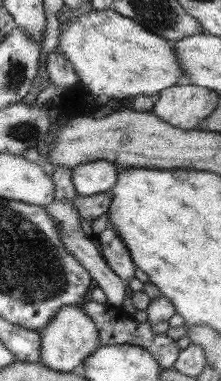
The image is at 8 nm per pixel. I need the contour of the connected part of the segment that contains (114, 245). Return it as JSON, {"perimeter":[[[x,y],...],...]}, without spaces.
{"perimeter":[[[107,227],[106,230],[98,234],[97,239],[98,244],[101,246],[100,256],[113,274],[124,282],[134,278],[133,261],[131,261],[127,249],[123,247],[117,233],[111,227]]]}

